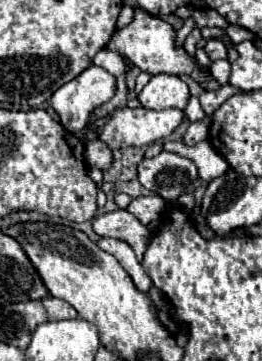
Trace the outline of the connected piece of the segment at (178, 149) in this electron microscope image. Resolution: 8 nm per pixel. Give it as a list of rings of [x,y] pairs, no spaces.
[[[167,140],[163,142],[163,150],[185,156],[199,166],[199,176],[205,182],[211,182],[217,176],[223,176],[229,170],[229,164],[211,148],[209,142],[199,142],[197,146],[185,146],[183,142]]]

